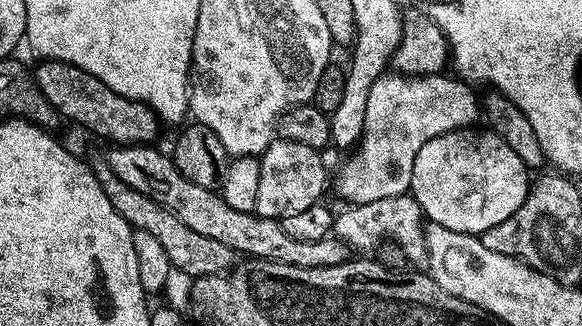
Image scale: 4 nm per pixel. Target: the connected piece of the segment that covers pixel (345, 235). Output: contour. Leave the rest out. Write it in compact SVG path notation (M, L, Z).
M405 194L394 198L378 198L378 202L353 204L345 207L345 212L337 211L334 216L334 235L349 249L375 249L385 238L392 240L406 254L409 265L424 266L428 262L428 250L424 246L426 217L418 202Z

